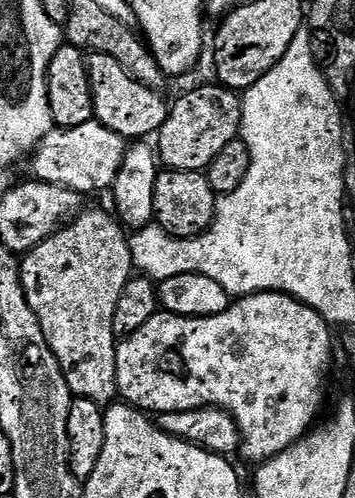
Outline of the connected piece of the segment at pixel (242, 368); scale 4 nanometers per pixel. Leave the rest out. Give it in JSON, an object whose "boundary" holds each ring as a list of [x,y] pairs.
{"boundary":[[[255,292],[249,296],[233,299],[222,314],[213,316],[175,316],[172,312],[159,311],[142,330],[123,337],[116,346],[116,390],[123,403],[139,408],[145,414],[159,414],[162,412],[177,412],[178,410],[194,410],[215,406],[224,412],[229,412],[240,431],[239,455],[248,460],[263,462],[282,454],[290,446],[297,444],[301,438],[307,436],[310,429],[317,423],[316,415],[324,404],[324,379],[332,368],[332,332],[327,320],[322,318],[310,306],[300,300],[287,296],[284,292]]]}

